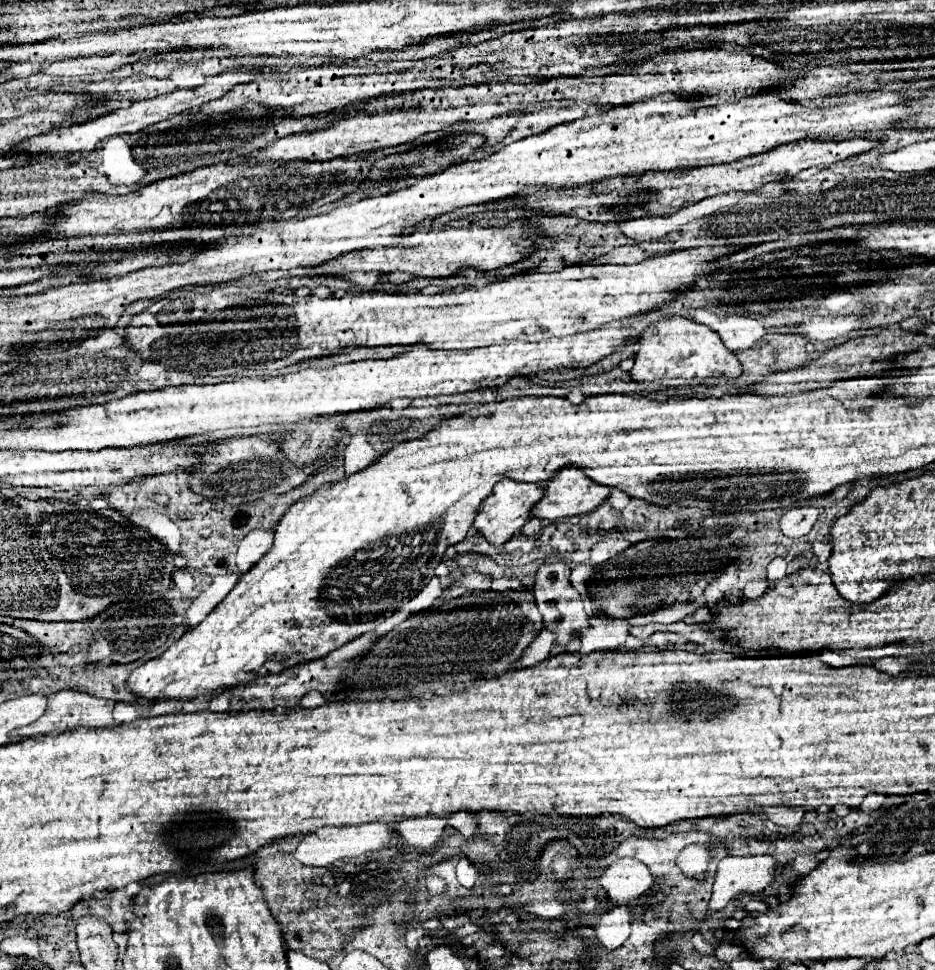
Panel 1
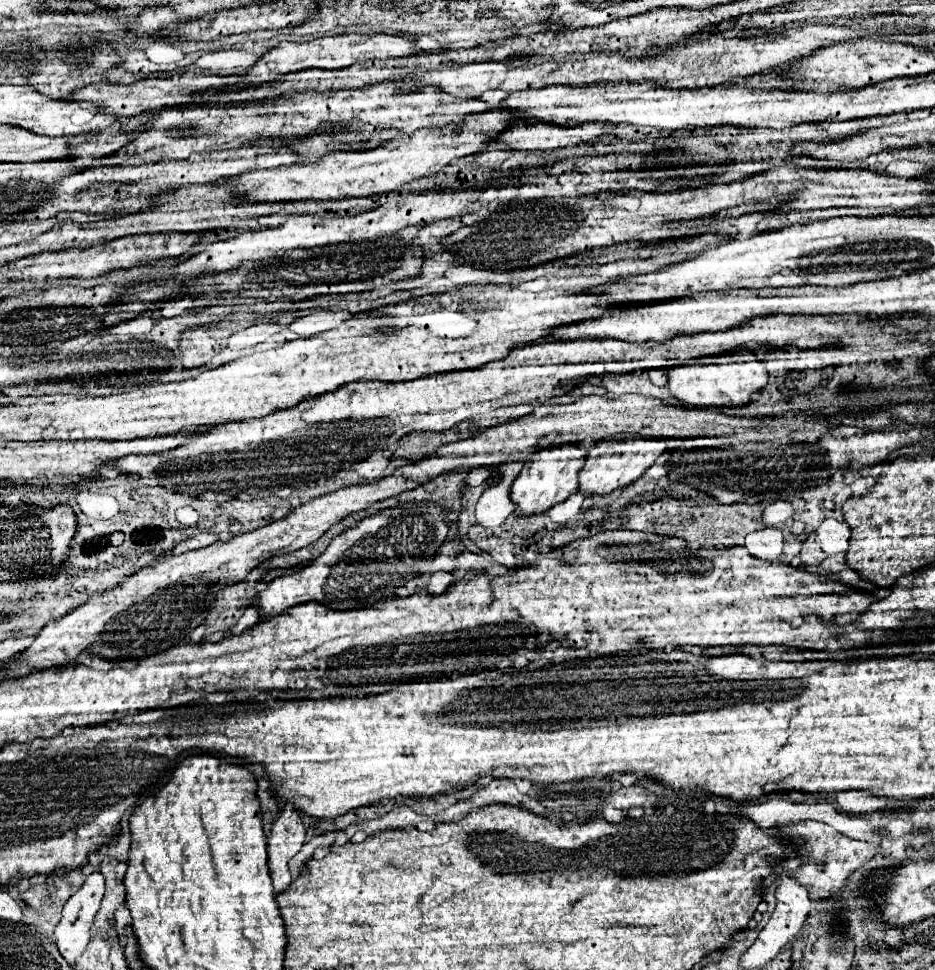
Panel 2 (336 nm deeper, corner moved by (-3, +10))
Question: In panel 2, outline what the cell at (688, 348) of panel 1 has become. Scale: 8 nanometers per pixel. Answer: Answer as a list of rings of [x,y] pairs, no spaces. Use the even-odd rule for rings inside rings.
[[[739,350],[733,354],[721,354],[705,358],[705,364],[693,366],[677,366],[667,370],[671,394],[693,408],[739,408],[751,402],[751,394],[763,390],[767,386],[767,370],[763,362],[755,358],[749,350]]]

